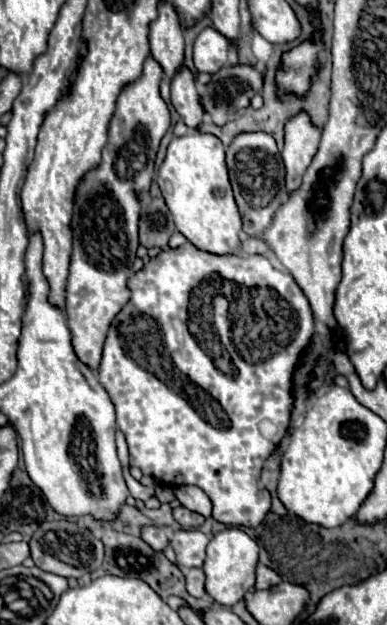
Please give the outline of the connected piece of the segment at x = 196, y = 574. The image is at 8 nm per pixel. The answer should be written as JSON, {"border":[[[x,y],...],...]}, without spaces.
{"border":[[[185,569],[187,591],[193,597],[205,597],[205,573],[203,569]]]}

